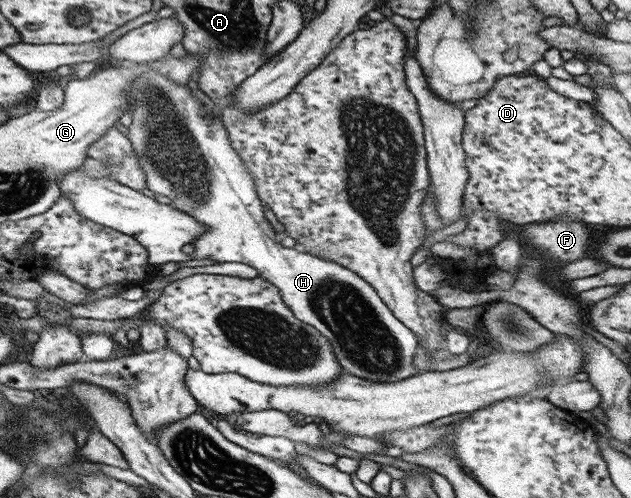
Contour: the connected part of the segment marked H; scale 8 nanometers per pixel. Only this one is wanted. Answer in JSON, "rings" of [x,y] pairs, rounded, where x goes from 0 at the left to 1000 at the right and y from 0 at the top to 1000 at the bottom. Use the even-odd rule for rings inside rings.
{"rings":[[[236,139],[211,159],[201,197],[208,247],[200,255],[200,275],[206,281],[220,333],[228,341],[231,378],[260,396],[273,420],[301,432],[323,456],[323,466],[300,490],[307,506],[292,518],[326,520],[341,528],[374,526],[403,538],[409,554],[441,578],[450,612],[472,645],[494,655],[507,675],[517,679],[517,687],[526,695],[532,729],[561,757],[596,769],[624,769],[666,747],[655,731],[662,699],[658,675],[621,633],[591,576],[532,528],[491,512],[471,496],[453,500],[442,492],[439,470],[418,438],[403,365],[379,311],[365,295],[357,255],[345,237],[325,225],[320,207],[301,191],[295,169],[282,171],[261,151]]]}

